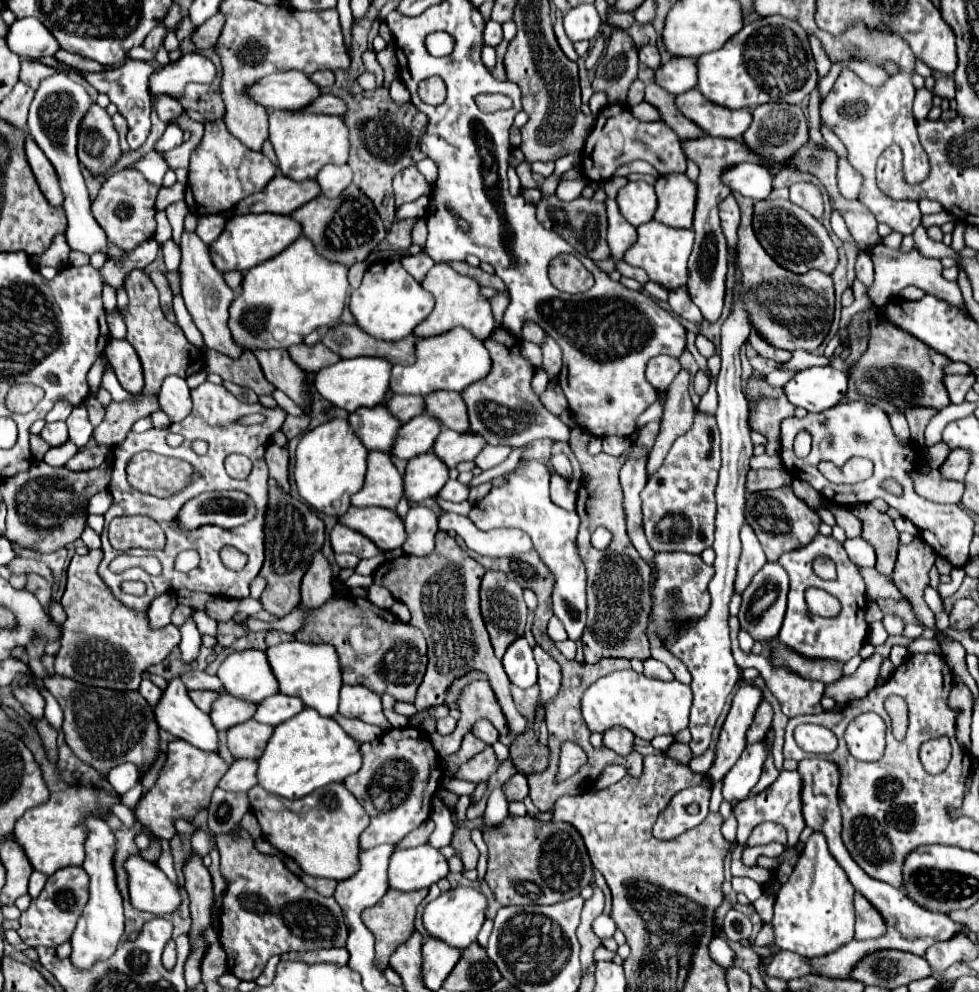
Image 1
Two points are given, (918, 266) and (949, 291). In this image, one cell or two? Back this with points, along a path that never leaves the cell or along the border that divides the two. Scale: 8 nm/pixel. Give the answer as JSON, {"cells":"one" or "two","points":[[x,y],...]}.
{"cells":"one","points":[[934,280]]}

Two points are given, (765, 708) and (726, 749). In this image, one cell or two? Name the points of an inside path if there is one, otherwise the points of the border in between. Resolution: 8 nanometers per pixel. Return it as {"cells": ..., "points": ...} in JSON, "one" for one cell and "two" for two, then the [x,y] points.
{"cells":"two","points":[[748,745],[746,735],[749,731],[749,728],[751,727],[751,724],[753,723],[759,704],[762,702],[763,699]]}

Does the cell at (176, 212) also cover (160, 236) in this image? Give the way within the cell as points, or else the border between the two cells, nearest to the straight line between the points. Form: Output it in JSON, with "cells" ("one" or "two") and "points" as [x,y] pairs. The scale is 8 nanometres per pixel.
{"cells":"two","points":[[165,211],[170,222],[170,225],[172,227],[172,240]]}

